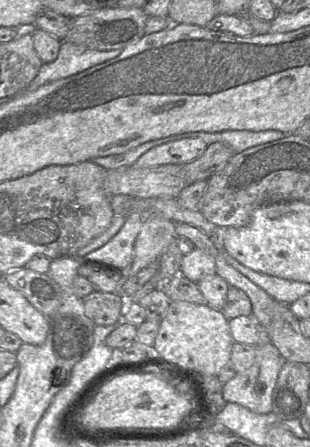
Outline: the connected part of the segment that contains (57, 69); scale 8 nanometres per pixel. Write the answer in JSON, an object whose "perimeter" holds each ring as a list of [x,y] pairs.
{"perimeter":[[[61,41],[58,57],[51,63],[43,63],[26,90],[36,90],[47,83],[76,75],[119,56],[121,51],[122,49],[100,51]]]}

